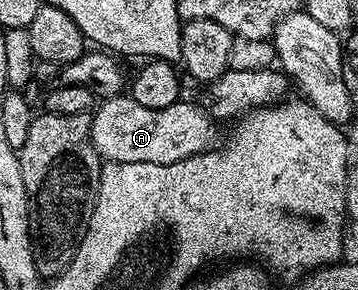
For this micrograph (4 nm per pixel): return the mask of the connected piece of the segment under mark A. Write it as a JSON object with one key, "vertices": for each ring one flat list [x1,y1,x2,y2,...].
{"vertices":[[121,93,105,98,101,103,104,104,91,112,92,140,101,160,170,165,201,155,213,146,212,138,216,135,213,120,195,102,181,101,166,105,166,109,146,109,146,105,138,105,131,94]]}

